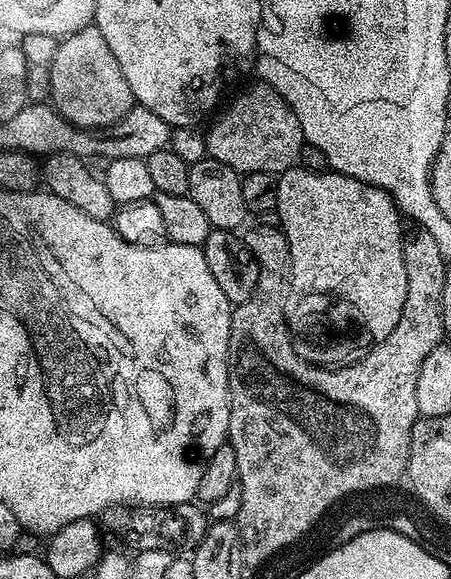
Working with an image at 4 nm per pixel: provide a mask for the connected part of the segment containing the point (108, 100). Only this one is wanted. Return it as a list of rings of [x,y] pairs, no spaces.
[[[93,24],[82,28],[78,32],[59,39],[57,54],[50,65],[51,105],[70,124],[80,126],[83,130],[103,130],[105,126],[112,126],[134,105],[134,99],[130,92],[130,84],[126,84],[126,76],[122,76],[122,68],[118,68],[118,60],[114,60],[114,52],[106,45],[106,39],[102,32]]]

